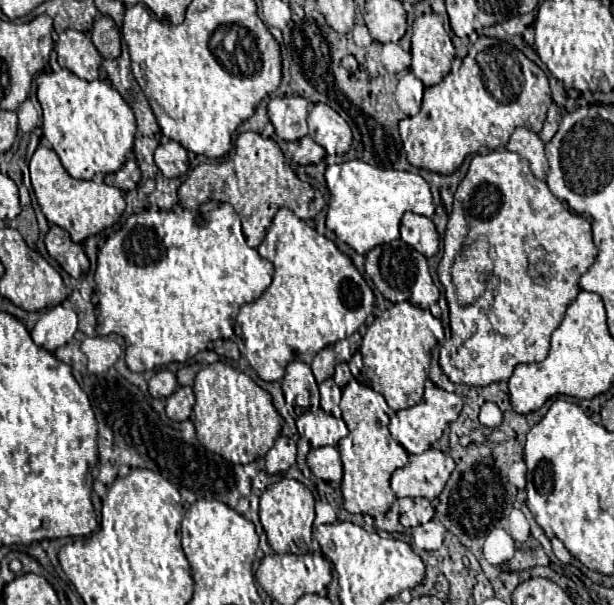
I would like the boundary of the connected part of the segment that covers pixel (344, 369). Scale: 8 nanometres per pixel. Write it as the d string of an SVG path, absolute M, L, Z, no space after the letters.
M346 362L338 364L338 366L336 366L336 374L334 374L334 382L336 382L340 388L344 388L350 380L352 380L352 374L350 374L348 364L346 364Z

